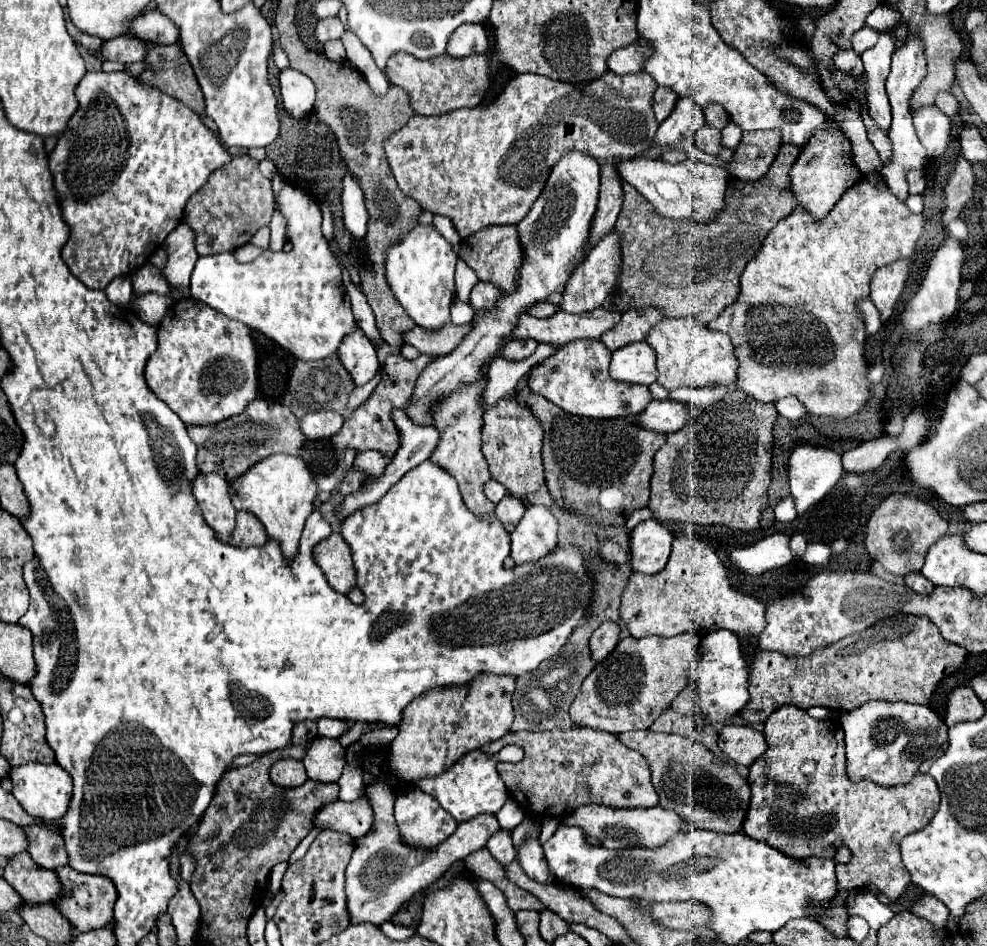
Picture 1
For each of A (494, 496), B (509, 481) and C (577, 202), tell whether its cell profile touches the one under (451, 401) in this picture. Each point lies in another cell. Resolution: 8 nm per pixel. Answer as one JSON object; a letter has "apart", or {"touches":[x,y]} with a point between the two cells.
{"A":{"touches":[485,494]},"B":{"touches":[481,445]},"C":{"touches":[453,390]}}

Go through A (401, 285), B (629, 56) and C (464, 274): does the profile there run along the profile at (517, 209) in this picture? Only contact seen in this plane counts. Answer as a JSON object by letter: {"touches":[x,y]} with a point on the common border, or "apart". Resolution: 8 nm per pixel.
{"A":{"touches":[451,223]},"B":{"touches":[623,74]},"C":"apart"}

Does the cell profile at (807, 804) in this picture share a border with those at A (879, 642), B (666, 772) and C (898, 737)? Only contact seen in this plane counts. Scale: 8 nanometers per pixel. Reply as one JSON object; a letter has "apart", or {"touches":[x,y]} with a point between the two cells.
{"A":{"touches":[784,705]},"B":{"touches":[749,802]},"C":{"touches":[865,778]}}

